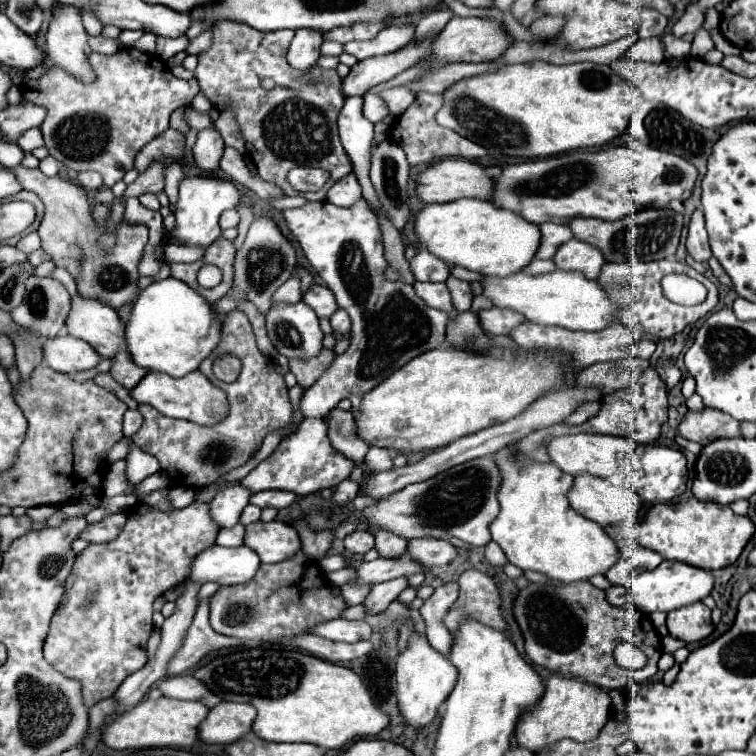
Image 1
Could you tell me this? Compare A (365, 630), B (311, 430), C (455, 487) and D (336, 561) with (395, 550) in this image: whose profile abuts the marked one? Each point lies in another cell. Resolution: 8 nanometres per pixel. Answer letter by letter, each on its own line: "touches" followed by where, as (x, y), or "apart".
A: apart
B: apart
C: touches (391, 532)
D: apart

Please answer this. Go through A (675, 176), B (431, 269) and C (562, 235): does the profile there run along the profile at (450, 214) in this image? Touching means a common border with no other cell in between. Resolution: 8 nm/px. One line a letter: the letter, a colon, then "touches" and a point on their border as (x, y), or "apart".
A: touches (514, 212)
B: touches (435, 256)
C: touches (539, 241)

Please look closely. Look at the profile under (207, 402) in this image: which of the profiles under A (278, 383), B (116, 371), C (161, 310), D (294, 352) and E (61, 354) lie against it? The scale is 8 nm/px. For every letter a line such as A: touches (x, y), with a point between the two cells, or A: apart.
A: touches (194, 420)
B: touches (139, 381)
C: touches (172, 376)
D: apart
E: apart

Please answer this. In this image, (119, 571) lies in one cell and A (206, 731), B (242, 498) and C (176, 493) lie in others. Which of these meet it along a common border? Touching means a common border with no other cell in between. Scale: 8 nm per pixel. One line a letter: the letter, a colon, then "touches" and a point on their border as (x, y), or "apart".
A: apart
B: touches (213, 518)
C: touches (185, 506)

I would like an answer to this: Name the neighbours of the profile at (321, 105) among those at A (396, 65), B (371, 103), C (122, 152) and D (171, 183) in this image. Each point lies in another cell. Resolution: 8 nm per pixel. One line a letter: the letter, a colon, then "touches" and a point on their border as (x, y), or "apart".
A: touches (340, 88)
B: apart
C: touches (198, 83)
D: apart

